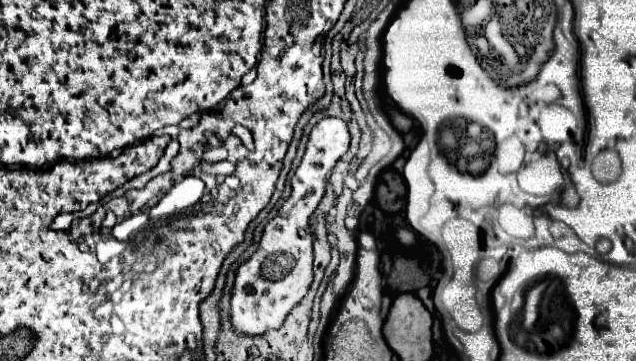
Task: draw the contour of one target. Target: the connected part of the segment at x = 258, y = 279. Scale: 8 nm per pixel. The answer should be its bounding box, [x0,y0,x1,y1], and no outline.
[231,119,351,335]

